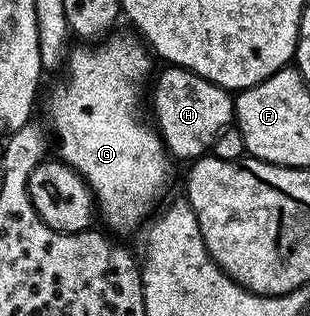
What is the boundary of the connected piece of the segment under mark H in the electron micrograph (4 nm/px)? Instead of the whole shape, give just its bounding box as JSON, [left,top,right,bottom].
[153,67,234,163]

